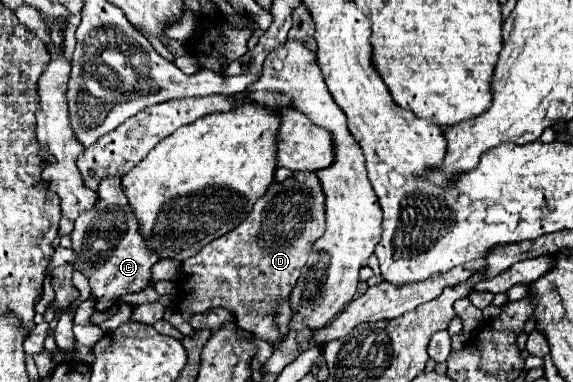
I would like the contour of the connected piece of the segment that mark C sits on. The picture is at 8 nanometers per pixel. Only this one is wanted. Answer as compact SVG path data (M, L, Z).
M105 178L99 184L97 194L97 208L93 208L93 212L83 212L75 220L71 238L73 250L79 254L79 258L75 260L77 270L81 270L89 278L95 304L101 304L101 308L97 310L107 310L117 296L127 294L131 290L139 292L149 284L151 266L159 260L159 256L153 256L153 252L145 248L133 210L129 208L129 202L121 192L121 180Z

